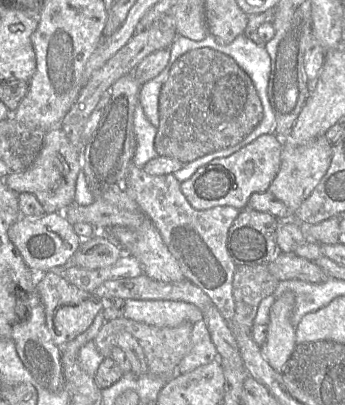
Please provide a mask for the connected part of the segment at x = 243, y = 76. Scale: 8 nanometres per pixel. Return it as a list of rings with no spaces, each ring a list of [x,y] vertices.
[[[198,48],[181,55],[172,65],[168,78],[161,88],[159,95],[159,125],[154,140],[154,147],[159,156],[171,157],[180,160],[184,164],[203,157],[206,154],[219,151],[242,141],[249,135],[261,122],[263,117],[263,108],[260,98],[250,77],[237,65],[237,63],[226,54],[211,48]]]

